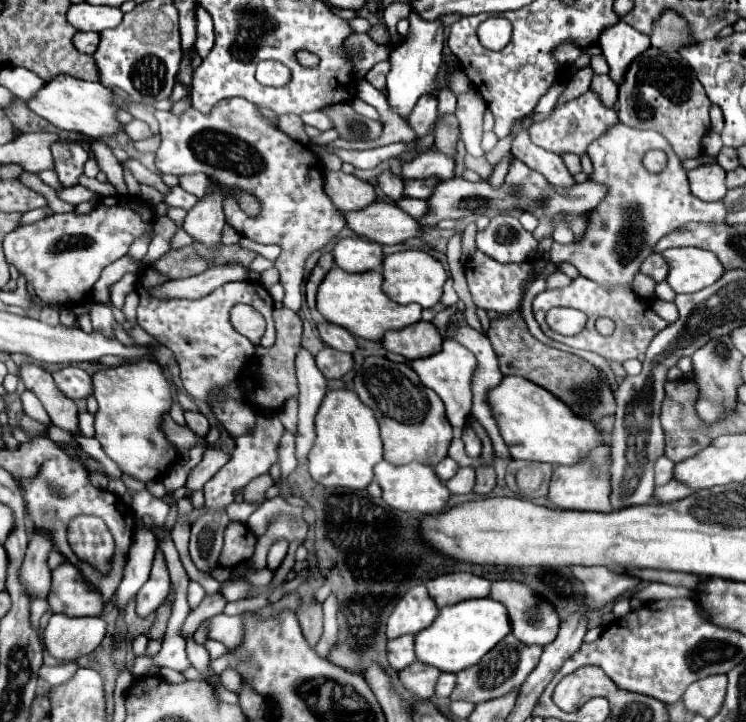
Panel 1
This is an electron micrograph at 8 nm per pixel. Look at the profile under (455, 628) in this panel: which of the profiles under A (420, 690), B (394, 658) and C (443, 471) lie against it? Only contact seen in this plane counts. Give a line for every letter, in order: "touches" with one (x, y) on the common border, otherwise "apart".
A: touches (429, 664)
B: touches (413, 648)
C: apart

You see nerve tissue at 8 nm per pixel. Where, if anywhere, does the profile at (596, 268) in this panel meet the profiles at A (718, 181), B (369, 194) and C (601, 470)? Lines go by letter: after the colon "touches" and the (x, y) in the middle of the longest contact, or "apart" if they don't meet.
A: touches (697, 196)
B: apart
C: apart

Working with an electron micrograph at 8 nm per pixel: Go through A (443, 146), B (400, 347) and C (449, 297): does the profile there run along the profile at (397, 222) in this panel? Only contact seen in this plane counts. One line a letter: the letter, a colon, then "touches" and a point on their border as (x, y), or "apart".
A: apart
B: apart
C: apart

